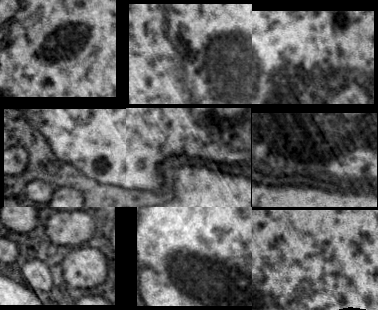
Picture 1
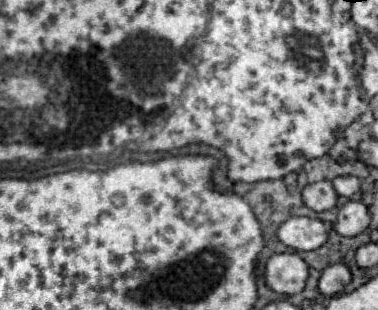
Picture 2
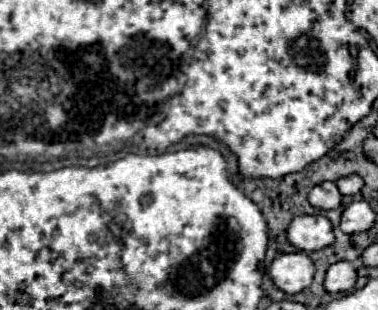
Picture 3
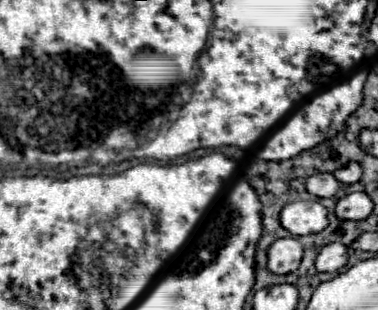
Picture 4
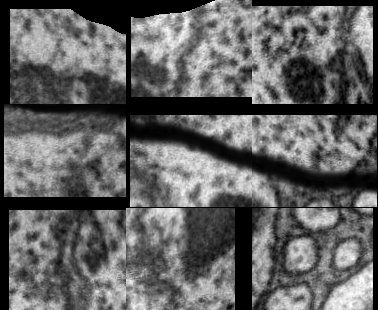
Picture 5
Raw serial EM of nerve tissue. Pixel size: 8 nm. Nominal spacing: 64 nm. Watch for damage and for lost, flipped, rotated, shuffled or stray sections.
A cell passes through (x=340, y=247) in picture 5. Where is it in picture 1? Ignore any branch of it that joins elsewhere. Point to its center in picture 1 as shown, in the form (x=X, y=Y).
(x=35, y=273)

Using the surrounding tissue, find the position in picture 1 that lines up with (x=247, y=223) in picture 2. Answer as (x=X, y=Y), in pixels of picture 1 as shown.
(x=141, y=219)

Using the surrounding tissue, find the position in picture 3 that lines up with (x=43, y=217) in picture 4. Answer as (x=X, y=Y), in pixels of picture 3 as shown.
(x=34, y=206)

